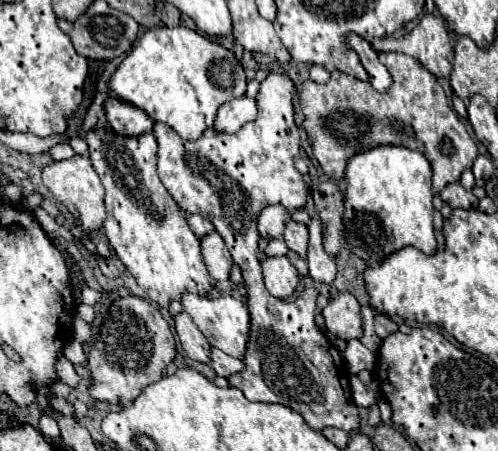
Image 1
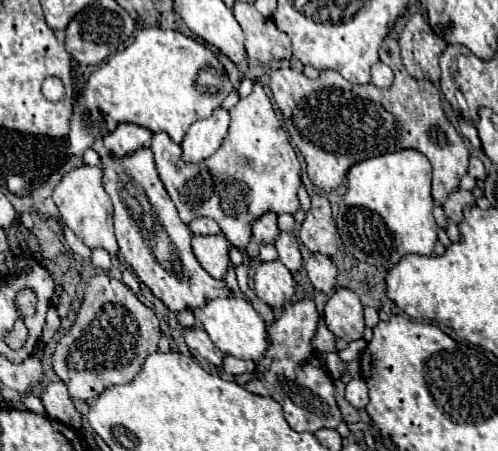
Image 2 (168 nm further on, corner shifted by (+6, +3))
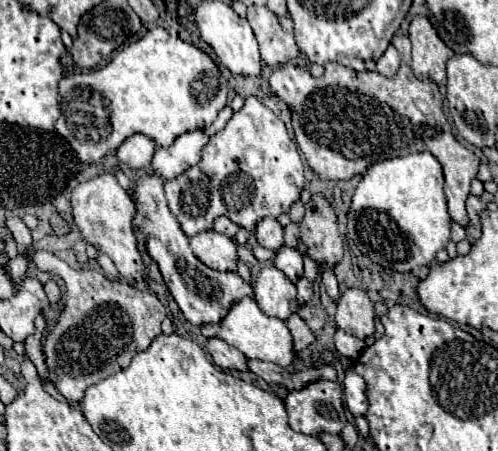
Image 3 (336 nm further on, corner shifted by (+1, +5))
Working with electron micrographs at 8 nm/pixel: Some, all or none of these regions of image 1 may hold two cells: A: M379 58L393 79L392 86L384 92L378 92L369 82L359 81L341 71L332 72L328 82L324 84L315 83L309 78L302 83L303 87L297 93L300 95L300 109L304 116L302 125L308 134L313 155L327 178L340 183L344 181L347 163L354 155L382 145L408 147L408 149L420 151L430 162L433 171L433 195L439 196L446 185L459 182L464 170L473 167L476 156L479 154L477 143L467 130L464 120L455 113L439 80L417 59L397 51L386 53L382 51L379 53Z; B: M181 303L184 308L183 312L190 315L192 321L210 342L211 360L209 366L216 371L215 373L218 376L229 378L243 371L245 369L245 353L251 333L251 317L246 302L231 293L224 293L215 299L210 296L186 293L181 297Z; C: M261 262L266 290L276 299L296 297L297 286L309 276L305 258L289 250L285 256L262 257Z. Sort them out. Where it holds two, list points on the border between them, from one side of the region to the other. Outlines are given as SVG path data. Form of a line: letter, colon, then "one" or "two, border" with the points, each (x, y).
A: one
B: two, border (211, 347), (215, 346), (223, 352), (243, 360)
C: two, border (285, 255), (293, 266), (303, 277)

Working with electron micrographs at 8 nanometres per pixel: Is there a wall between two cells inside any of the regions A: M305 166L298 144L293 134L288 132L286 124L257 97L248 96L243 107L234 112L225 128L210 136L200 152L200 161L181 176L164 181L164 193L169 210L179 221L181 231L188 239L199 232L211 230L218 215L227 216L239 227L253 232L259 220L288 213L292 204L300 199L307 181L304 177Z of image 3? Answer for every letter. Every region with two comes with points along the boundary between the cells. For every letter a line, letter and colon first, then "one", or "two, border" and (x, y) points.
A: one

